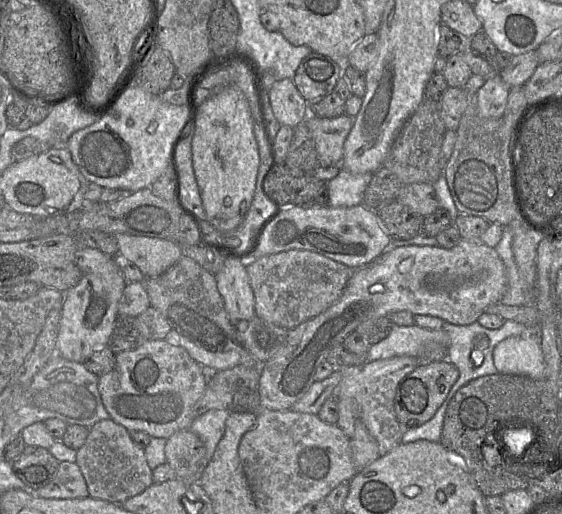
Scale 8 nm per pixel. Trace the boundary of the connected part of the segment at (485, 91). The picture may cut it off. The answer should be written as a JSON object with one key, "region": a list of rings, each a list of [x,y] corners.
{"region":[[[500,74],[487,79],[477,91],[478,114],[483,118],[502,118],[510,92]]]}

